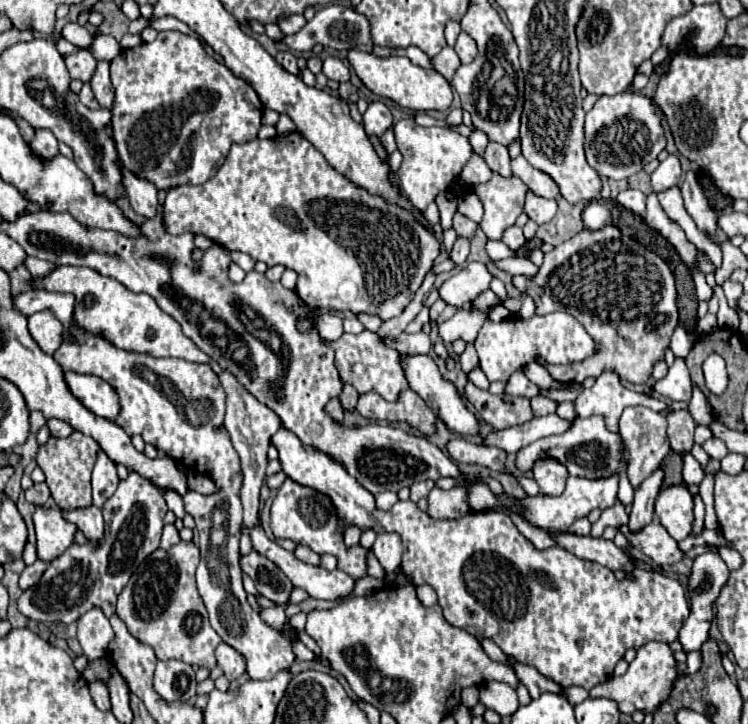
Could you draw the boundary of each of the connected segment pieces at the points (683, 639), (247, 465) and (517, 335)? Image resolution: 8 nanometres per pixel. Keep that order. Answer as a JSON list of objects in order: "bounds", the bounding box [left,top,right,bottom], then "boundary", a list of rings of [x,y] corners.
[{"bounds":[678,551,730,653],"boundary":[[[708,551],[708,553],[694,559],[692,575],[690,575],[690,581],[688,581],[688,589],[690,589],[690,595],[692,595],[690,617],[684,621],[684,625],[680,629],[680,635],[678,635],[678,641],[684,649],[684,653],[698,651],[702,647],[702,643],[708,639],[708,629],[710,629],[710,621],[712,621],[712,605],[714,605],[722,585],[726,583],[728,573],[730,573],[730,569],[726,567],[726,563],[714,551]]]},{"bounds":[220,371,282,525],"boundary":[[[222,371],[220,375],[220,383],[226,391],[226,419],[224,419],[224,427],[232,437],[232,445],[240,455],[240,463],[242,463],[242,507],[244,507],[244,521],[246,525],[256,523],[258,519],[258,509],[260,509],[260,487],[264,481],[264,469],[266,469],[266,451],[270,447],[270,437],[278,431],[278,427],[282,427],[282,421],[278,419],[278,415],[274,411],[270,411],[264,403],[258,403],[258,399],[254,399],[254,395],[250,395],[232,373]]]},{"bounds":[474,311,596,381],"boundary":[[[562,311],[532,315],[526,321],[518,319],[516,315],[504,319],[502,323],[492,323],[488,319],[482,325],[474,345],[480,357],[480,369],[486,373],[488,381],[506,381],[514,371],[526,367],[536,357],[542,357],[548,365],[568,365],[574,361],[582,361],[596,349],[594,339],[590,339],[582,323]]]}]

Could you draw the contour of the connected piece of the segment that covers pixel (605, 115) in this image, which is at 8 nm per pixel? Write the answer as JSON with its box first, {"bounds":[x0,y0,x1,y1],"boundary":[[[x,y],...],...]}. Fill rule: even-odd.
{"bounds":[586,93,666,179],"boundary":[[[618,93],[612,97],[600,97],[596,105],[586,113],[586,159],[602,177],[628,179],[642,171],[646,163],[658,157],[666,147],[660,117],[654,113],[652,101],[640,93]]]}

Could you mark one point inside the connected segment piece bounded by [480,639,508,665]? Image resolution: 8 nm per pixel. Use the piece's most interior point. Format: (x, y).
(492, 650)

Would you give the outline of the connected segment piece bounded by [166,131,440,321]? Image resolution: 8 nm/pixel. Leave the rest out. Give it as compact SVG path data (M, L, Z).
M296 131L286 135L286 137L272 137L272 139L252 139L246 141L242 145L234 143L234 147L230 147L230 153L224 161L224 165L218 169L218 173L208 179L202 185L182 185L172 189L166 195L166 231L172 235L180 235L180 233L194 233L194 235L206 235L208 239L212 239L214 243L222 245L228 251L242 251L246 255L250 255L254 261L264 261L268 267L274 265L284 265L286 269L296 271L298 275L298 283L296 283L296 291L300 295L302 301L306 301L308 305L312 305L314 309L324 309L324 311L352 311L352 313L370 313L370 315L378 315L382 321L388 321L392 317L398 317L406 305L412 301L416 289L422 285L426 273L432 269L434 259L440 253L440 245L436 241L436 237L426 231L414 217L412 213L388 205L384 199L370 195L366 189L358 189L356 185L352 185L344 175L340 175L334 167L328 165L328 161L324 159L324 155L314 149L314 145L310 141L306 141L302 135L298 135Z

